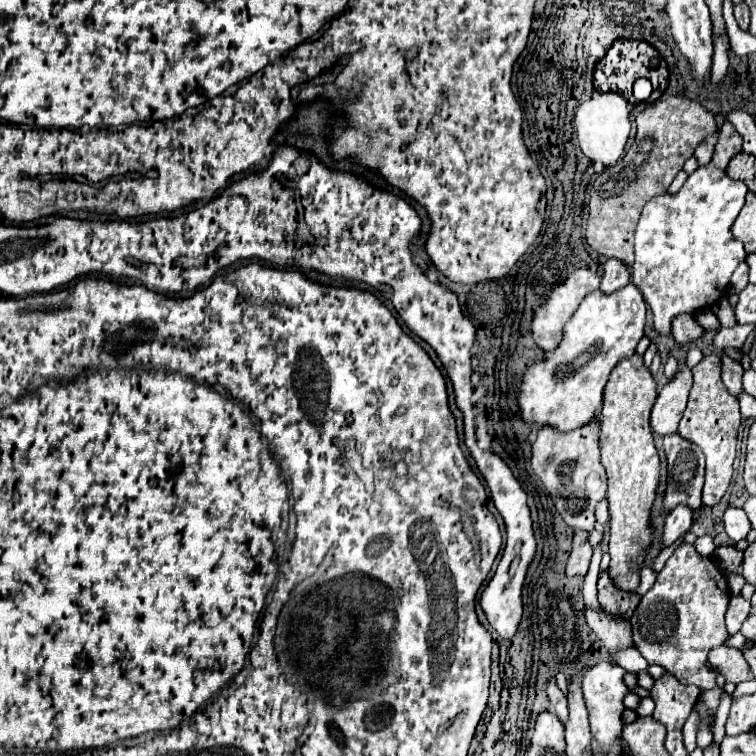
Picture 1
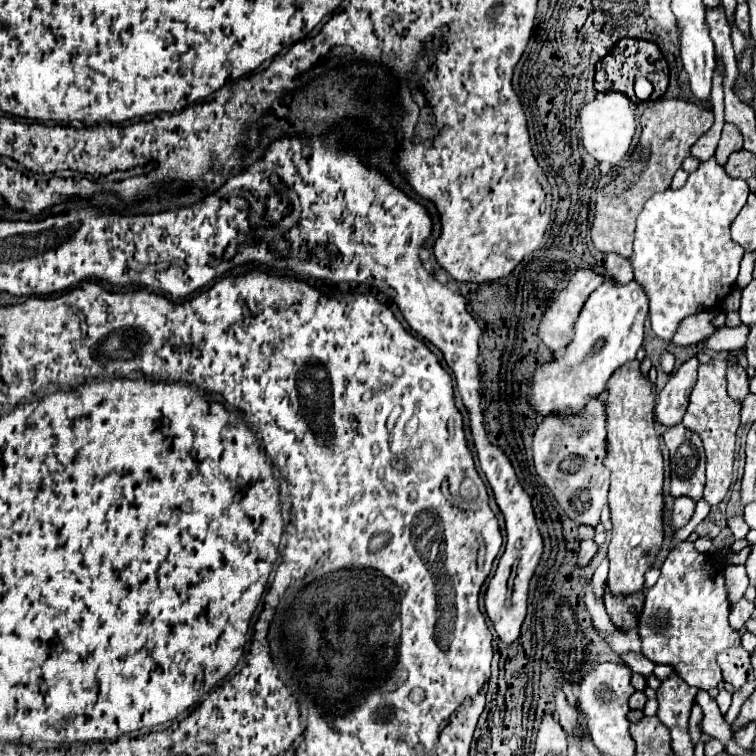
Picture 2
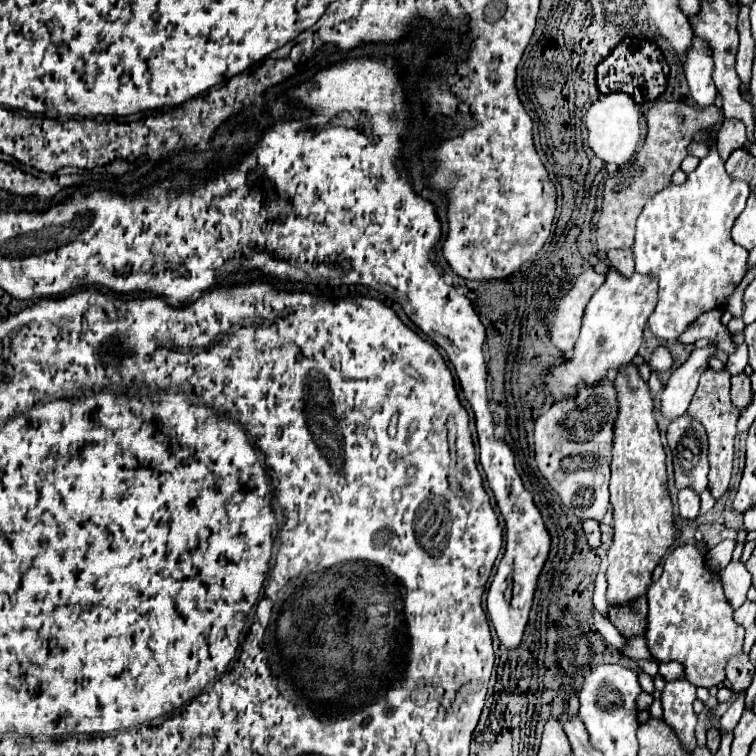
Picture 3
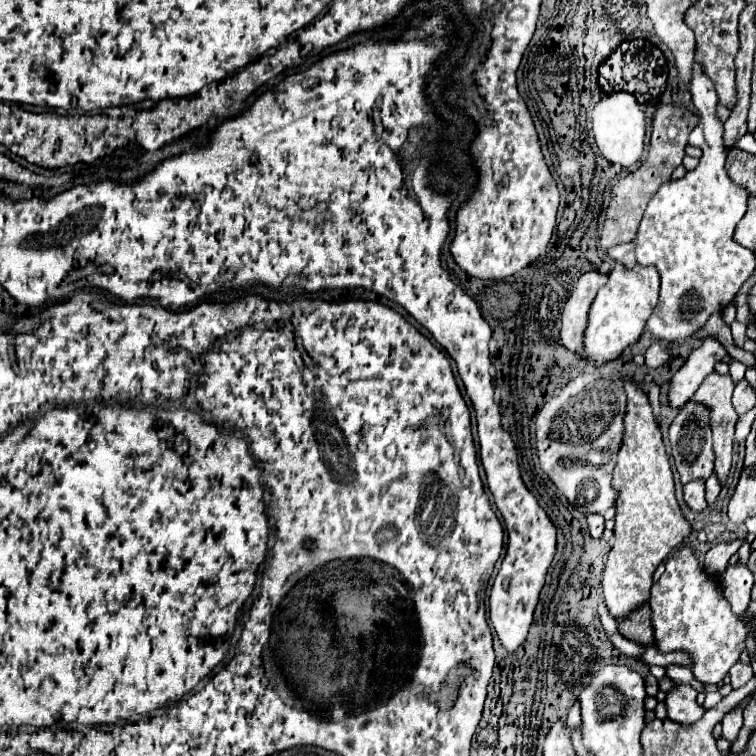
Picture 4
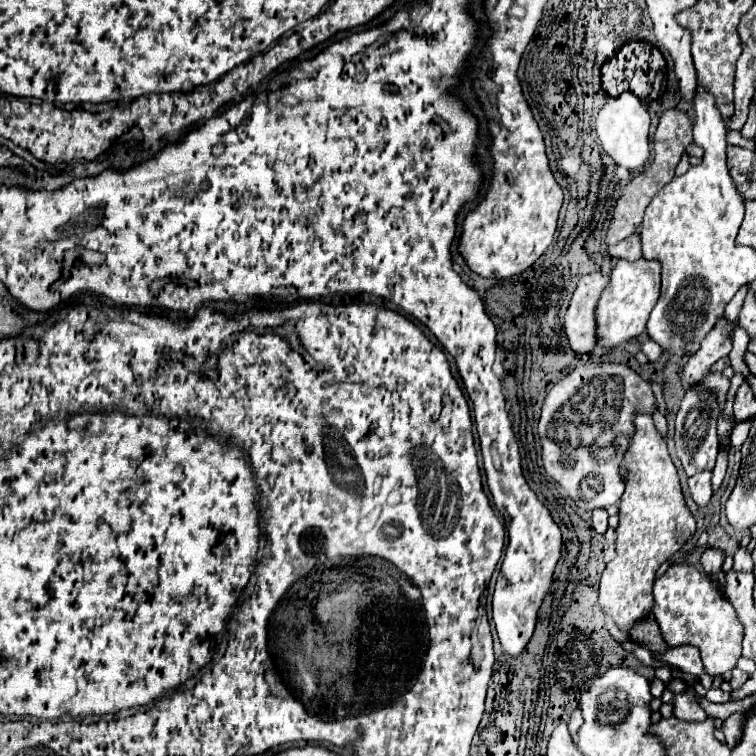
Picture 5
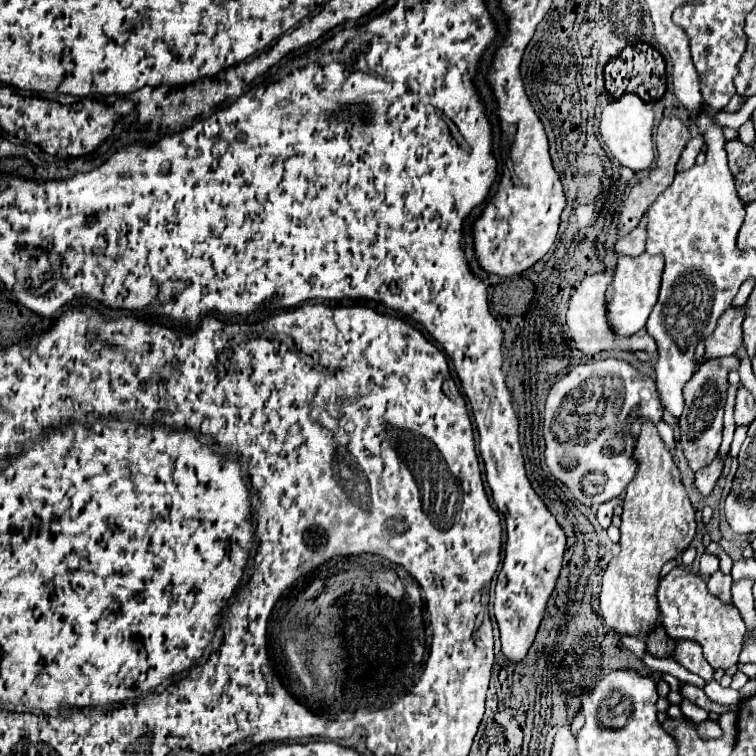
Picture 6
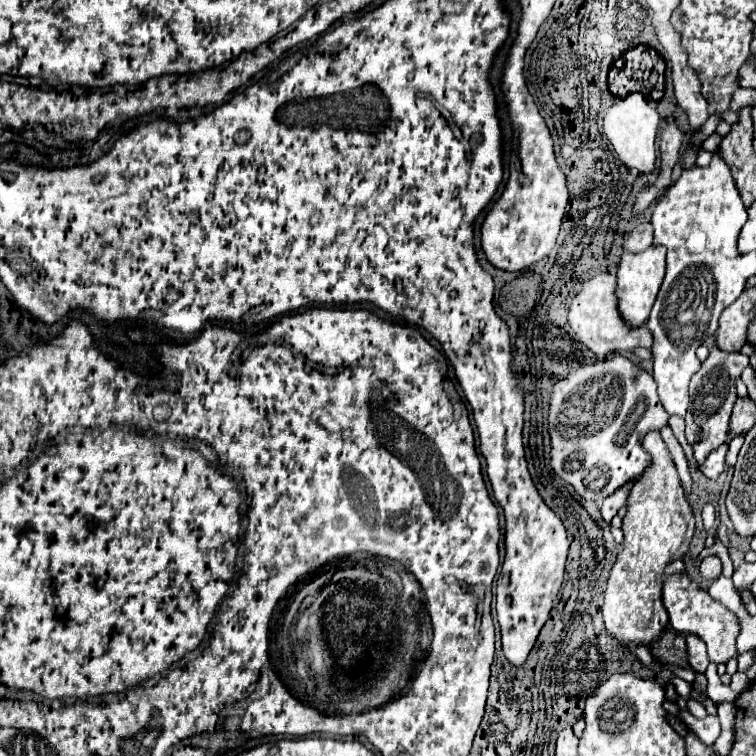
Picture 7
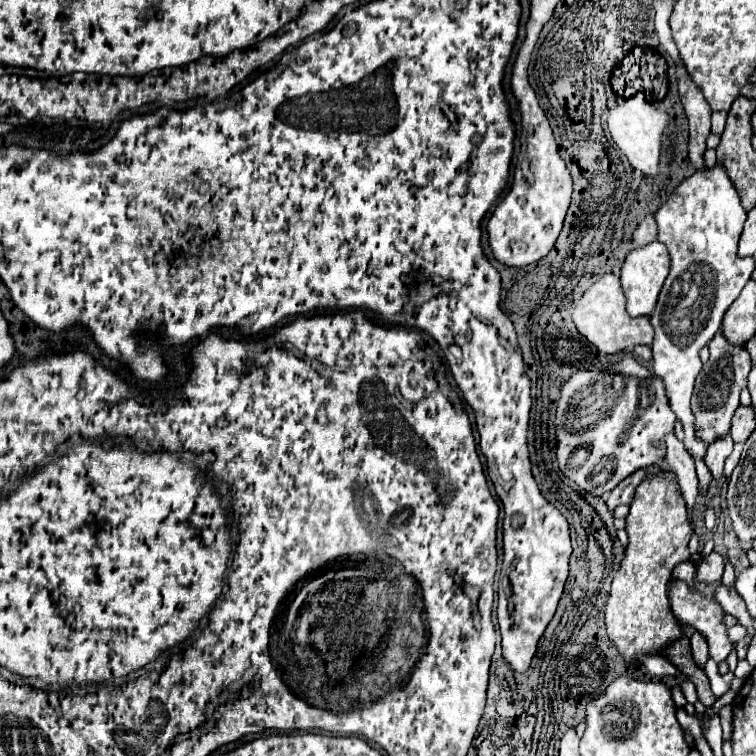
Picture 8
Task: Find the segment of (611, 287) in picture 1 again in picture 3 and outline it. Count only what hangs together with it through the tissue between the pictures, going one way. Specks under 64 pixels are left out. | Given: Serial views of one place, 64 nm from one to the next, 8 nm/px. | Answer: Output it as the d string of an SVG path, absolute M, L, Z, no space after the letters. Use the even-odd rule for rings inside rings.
M630 248L610 250L610 252L608 252L608 260L612 262L612 266L614 266L616 270L620 270L620 274L632 276L632 272L634 272L634 260L632 260L632 250L630 250Z

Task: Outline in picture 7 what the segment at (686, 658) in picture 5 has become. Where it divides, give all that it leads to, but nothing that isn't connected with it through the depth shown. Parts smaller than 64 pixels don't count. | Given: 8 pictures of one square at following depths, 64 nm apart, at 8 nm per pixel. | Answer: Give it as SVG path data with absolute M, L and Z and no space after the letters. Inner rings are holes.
M693 634L686 636L688 650L688 662L696 672L704 672L709 665L706 644L699 637Z

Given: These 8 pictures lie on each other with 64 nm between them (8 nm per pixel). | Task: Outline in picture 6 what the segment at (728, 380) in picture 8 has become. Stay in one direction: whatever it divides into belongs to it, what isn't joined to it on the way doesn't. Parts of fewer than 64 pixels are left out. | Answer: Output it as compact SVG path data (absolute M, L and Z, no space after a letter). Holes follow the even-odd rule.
M724 356L724 358L710 358L698 366L692 380L684 386L684 400L686 408L680 416L680 448L690 464L690 468L696 472L710 464L710 460L716 456L720 442L722 442L722 428L724 428L724 406L728 396L728 372L738 370L740 360L736 356Z

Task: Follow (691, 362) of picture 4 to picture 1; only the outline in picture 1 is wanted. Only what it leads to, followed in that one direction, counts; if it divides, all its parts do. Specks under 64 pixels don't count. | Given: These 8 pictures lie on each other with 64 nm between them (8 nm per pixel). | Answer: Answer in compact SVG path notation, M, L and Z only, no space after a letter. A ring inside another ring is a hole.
M682 366L674 374L674 378L658 392L650 416L650 426L654 434L666 436L676 432L680 416L684 412L684 404L688 402L690 388L692 388L692 370L688 366Z

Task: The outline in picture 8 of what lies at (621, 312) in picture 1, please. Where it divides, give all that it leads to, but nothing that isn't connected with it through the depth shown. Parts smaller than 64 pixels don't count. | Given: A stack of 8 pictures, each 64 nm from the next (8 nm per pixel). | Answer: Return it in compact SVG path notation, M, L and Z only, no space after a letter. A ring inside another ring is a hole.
M650 242L642 248L632 250L622 266L622 288L624 288L624 296L628 300L626 308L630 316L642 316L642 314L650 314L656 306L660 288L668 276L668 268L670 268L670 256L668 256L668 248L660 242Z

